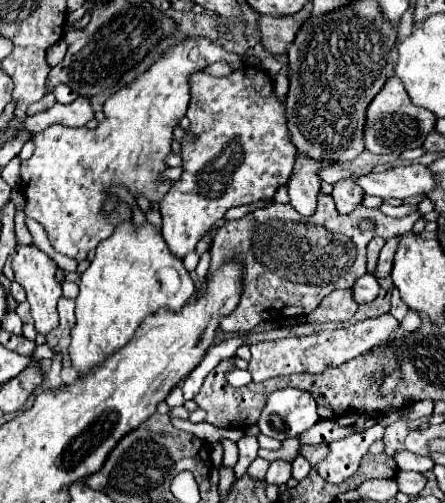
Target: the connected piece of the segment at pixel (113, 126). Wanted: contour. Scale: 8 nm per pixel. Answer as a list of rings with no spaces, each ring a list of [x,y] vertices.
[[[186,38],[184,42],[170,46],[164,50],[164,54],[142,74],[138,74],[126,88],[120,88],[114,92],[106,102],[104,102],[104,114],[106,120],[100,122],[94,130],[88,128],[68,128],[54,124],[46,128],[44,132],[38,132],[32,136],[34,140],[34,154],[30,160],[24,160],[20,166],[20,190],[24,192],[28,206],[26,206],[26,216],[34,218],[38,224],[48,234],[50,244],[54,250],[82,262],[86,260],[88,252],[94,250],[102,240],[110,238],[114,232],[114,226],[120,220],[126,220],[132,216],[132,210],[126,202],[120,200],[120,206],[112,214],[102,214],[102,202],[110,194],[104,192],[106,186],[112,184],[124,184],[130,188],[130,192],[142,194],[150,202],[160,202],[162,196],[168,192],[170,182],[158,182],[158,176],[166,170],[166,156],[170,152],[172,144],[172,130],[178,124],[178,118],[186,114],[188,102],[190,102],[190,86],[188,86],[188,76],[192,72],[204,70],[208,64],[218,62],[218,60],[228,60],[232,68],[240,68],[244,62],[238,54],[226,52],[218,44],[210,42],[208,38]]]

